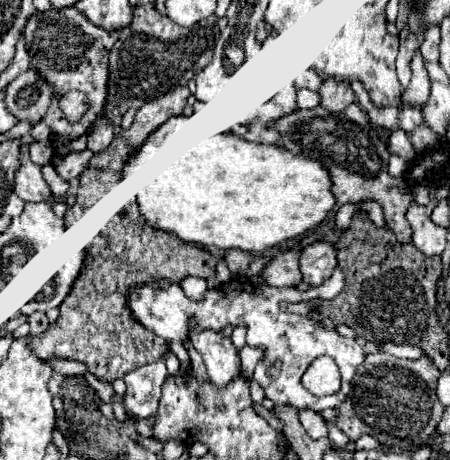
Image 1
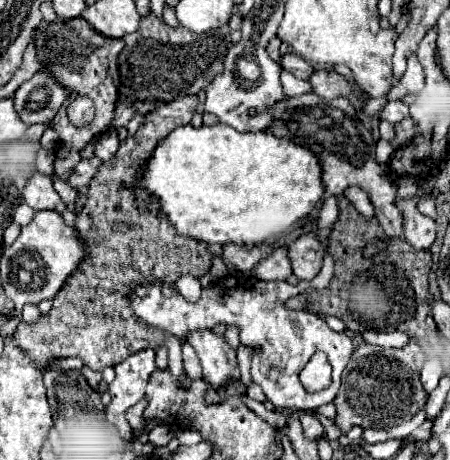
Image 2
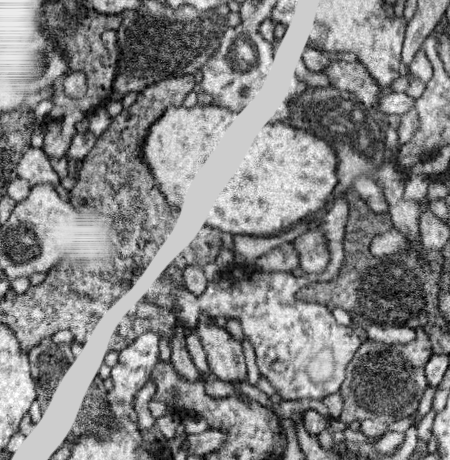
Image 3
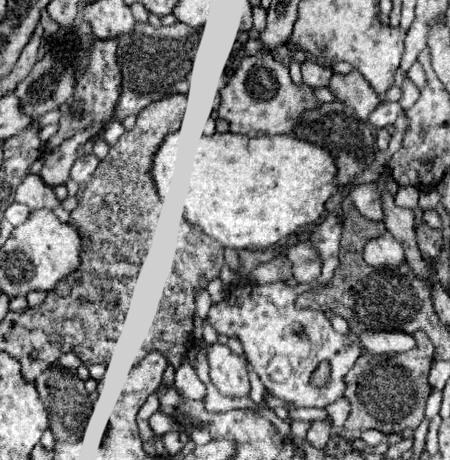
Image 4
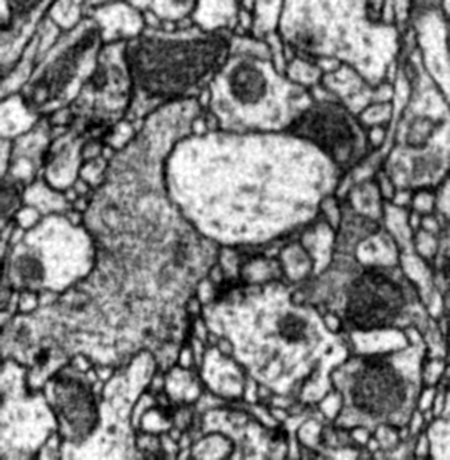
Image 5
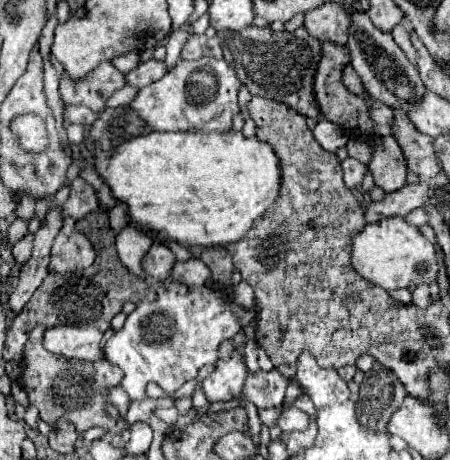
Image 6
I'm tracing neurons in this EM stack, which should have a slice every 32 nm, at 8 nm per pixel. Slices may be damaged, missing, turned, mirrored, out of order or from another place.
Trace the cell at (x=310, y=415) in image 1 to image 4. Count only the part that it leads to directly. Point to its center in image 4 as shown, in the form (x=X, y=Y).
(x=320, y=434)

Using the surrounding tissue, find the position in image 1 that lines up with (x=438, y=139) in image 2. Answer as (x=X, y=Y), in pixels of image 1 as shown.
(x=449, y=150)

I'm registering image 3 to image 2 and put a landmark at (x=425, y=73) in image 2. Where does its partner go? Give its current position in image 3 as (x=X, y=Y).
(x=433, y=65)

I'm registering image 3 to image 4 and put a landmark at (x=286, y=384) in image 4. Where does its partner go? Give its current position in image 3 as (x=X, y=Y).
(x=284, y=374)

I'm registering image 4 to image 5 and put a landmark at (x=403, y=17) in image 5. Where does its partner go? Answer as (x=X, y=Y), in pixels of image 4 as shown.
(x=409, y=19)

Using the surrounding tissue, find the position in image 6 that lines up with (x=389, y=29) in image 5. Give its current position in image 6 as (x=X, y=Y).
(x=60, y=29)

